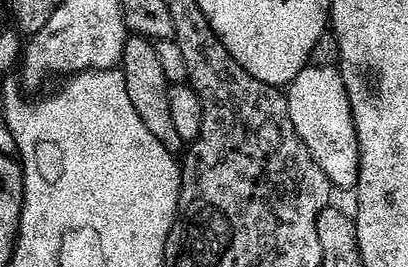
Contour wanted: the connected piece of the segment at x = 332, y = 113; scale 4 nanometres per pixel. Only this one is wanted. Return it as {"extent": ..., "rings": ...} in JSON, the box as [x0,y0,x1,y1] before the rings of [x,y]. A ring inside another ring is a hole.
{"extent":[285,64,358,187],"rings":[[[307,64],[285,87],[288,116],[292,116],[292,128],[304,140],[308,152],[324,168],[331,187],[358,185],[358,141],[352,120],[352,108],[348,104],[348,92],[337,66],[311,66]]]}

